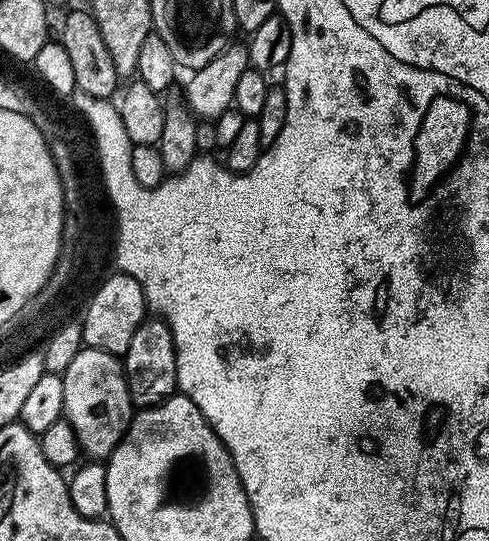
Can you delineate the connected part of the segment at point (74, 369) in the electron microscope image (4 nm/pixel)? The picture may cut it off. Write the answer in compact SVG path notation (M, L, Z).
M82 346L81 351L75 353L75 361L67 365L61 380L63 381L63 405L65 406L63 418L75 429L75 437L79 437L82 452L93 461L108 460L113 450L120 445L121 439L129 429L129 420L135 414L135 408L129 401L129 390L122 360L111 353L103 353L103 349Z

